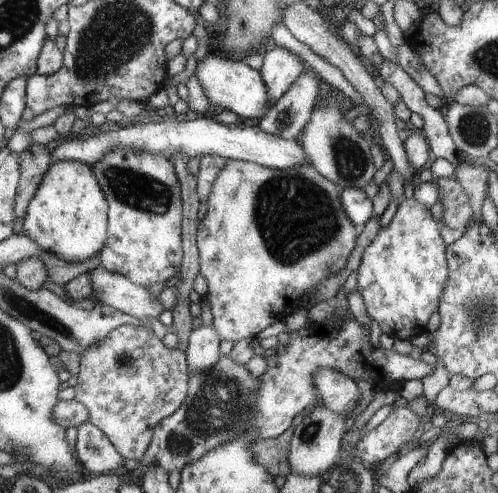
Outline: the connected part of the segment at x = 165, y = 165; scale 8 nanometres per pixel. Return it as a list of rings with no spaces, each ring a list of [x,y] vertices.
[[[117,149],[92,165],[98,185],[110,206],[107,215],[107,245],[99,253],[101,268],[112,273],[120,273],[133,284],[146,288],[156,282],[168,282],[182,269],[184,260],[182,225],[182,186],[170,159],[151,156],[150,153]]]

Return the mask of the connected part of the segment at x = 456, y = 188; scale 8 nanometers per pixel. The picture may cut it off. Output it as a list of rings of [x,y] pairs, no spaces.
[[[455,177],[440,178],[437,180],[440,200],[444,200],[445,212],[442,222],[451,229],[458,229],[464,232],[466,224],[472,218],[476,218],[468,196],[460,187]]]

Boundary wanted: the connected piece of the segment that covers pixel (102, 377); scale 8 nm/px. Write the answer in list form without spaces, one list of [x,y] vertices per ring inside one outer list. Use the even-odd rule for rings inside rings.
[[[128,324],[112,330],[112,332],[110,332],[110,335],[106,339],[103,339],[96,345],[93,345],[81,357],[81,370],[78,376],[78,385],[74,387],[76,390],[74,399],[77,402],[80,402],[88,410],[88,421],[104,432],[104,435],[113,442],[114,448],[116,448],[116,451],[125,460],[132,459],[140,461],[141,459],[146,457],[148,448],[151,447],[152,440],[154,439],[155,428],[161,421],[164,421],[172,414],[176,413],[181,408],[183,401],[187,399],[188,396],[190,384],[190,368],[187,364],[187,356],[184,351],[180,351],[179,349],[170,349],[164,346],[164,342],[161,337],[162,332],[160,331],[159,325],[155,324],[154,327],[157,330],[151,331],[148,327],[136,327]]]

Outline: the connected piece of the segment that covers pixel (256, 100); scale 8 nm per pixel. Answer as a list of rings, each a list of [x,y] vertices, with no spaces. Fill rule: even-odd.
[[[214,52],[198,63],[195,74],[215,111],[225,109],[235,112],[240,119],[261,120],[271,109],[270,91],[262,74],[242,62],[216,58]]]

